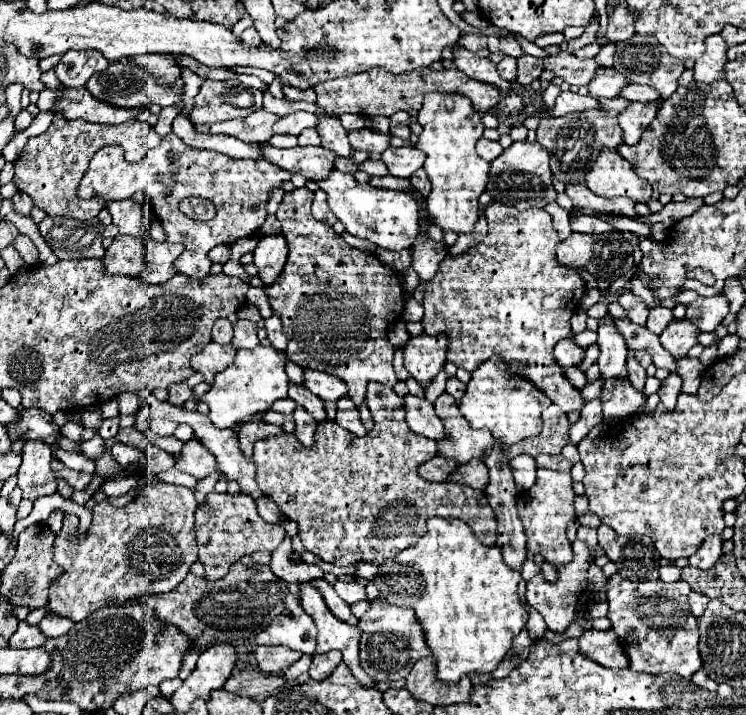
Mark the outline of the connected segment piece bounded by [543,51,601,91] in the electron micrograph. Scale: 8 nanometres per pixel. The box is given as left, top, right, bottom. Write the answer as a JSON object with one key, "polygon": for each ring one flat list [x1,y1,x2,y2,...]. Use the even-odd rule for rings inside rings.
{"polygon":[[561,51,543,61,545,69,553,71,557,77,563,77,563,81,569,83,573,91,587,85,595,77,597,69,601,69,601,65,595,59,577,59,569,51]]}

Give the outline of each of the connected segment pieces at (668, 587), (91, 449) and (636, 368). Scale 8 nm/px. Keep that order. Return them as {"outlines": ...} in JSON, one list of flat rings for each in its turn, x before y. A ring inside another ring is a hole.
{"outlines":[[[615,573,607,581,607,601,609,601,609,619,613,631,619,635,621,645,627,651,633,671,643,673,679,673,685,679,691,679,701,667,699,659,699,627,697,619,691,613,687,595,689,585,685,581,663,583,663,581,641,581,633,583]],[[95,435,91,441,79,443,79,445,81,445,83,453,89,455,89,457,101,457,101,453,105,451,105,441,103,441,99,435]],[[629,351,629,355,627,355,627,373,629,373,629,379,631,379,633,387,635,387,637,391,643,391,647,375,645,375,645,369,643,369,643,367,639,365,639,361,635,359,635,351]]]}

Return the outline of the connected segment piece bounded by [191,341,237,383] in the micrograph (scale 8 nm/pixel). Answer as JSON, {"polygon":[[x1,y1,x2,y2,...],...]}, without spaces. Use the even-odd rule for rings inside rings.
{"polygon":[[211,341,199,355,195,355,191,359,191,365,195,367,197,373,205,375,207,383,213,383,213,377,233,361,235,353,237,353,235,347,219,345,219,343]]}

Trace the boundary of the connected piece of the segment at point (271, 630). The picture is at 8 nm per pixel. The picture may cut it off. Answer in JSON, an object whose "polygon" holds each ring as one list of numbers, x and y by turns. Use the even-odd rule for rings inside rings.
{"polygon":[[289,593,285,597,283,613,277,619,273,619,273,623,265,631,261,631,261,635,257,635,255,641,257,645,287,645,287,647,293,647,295,651,313,655,315,635,317,635,317,629,313,619,305,615,295,595]]}

